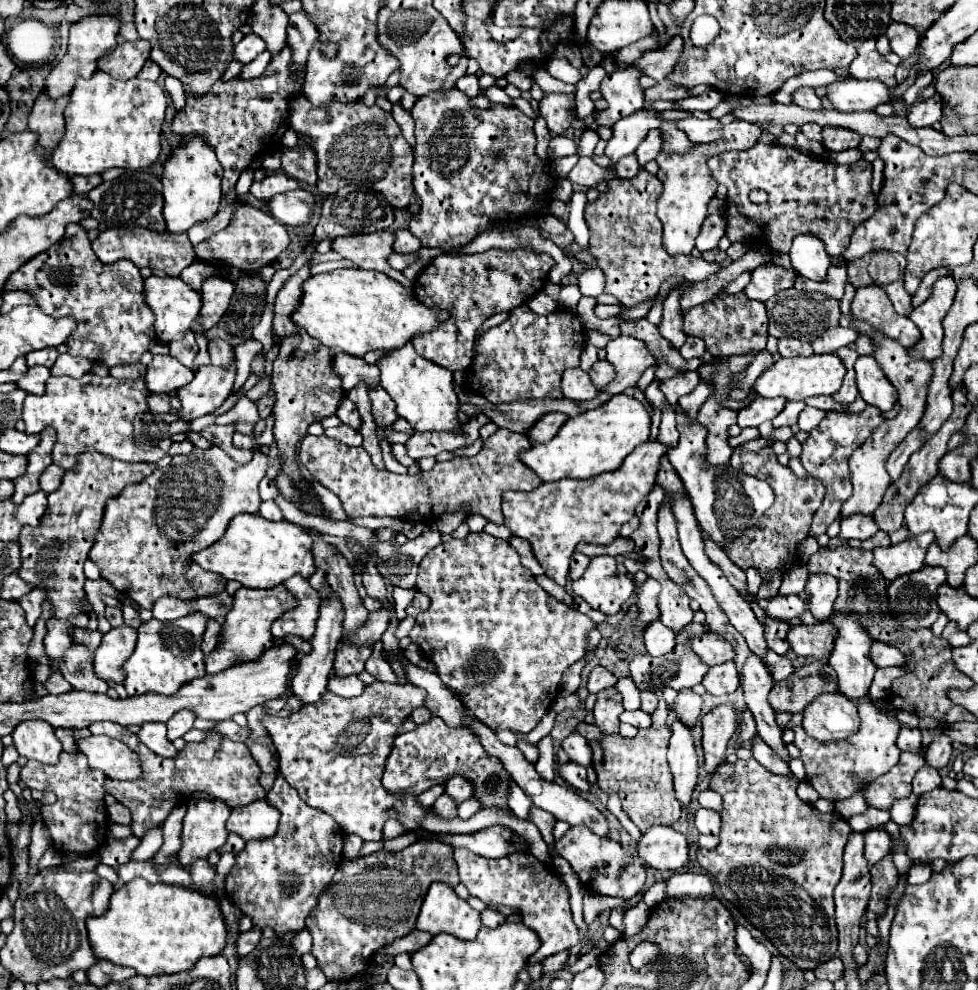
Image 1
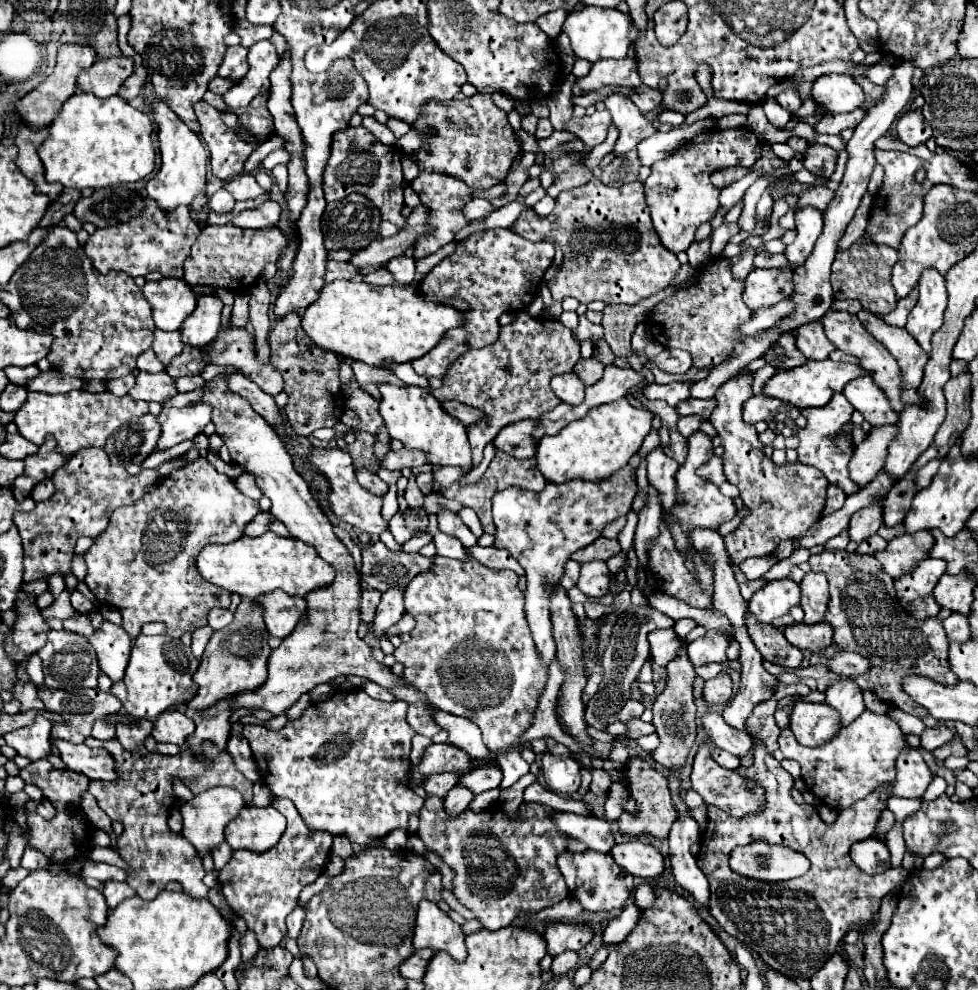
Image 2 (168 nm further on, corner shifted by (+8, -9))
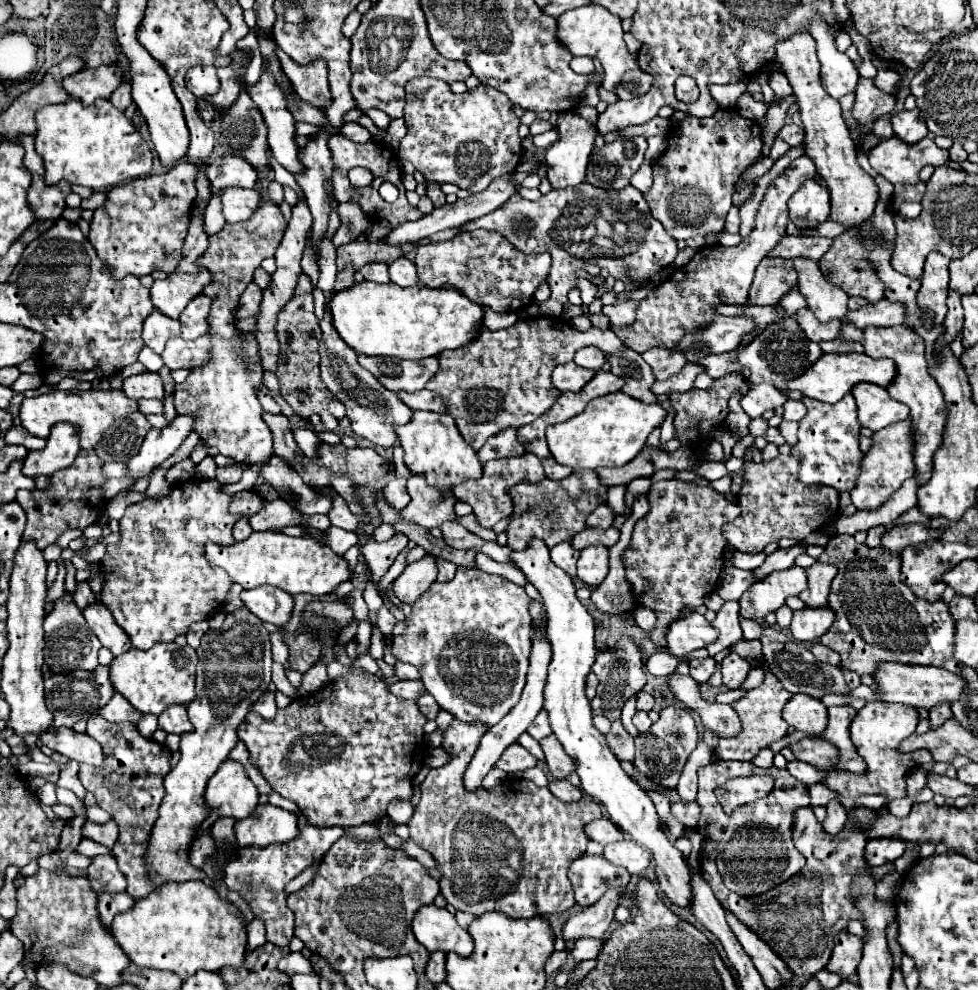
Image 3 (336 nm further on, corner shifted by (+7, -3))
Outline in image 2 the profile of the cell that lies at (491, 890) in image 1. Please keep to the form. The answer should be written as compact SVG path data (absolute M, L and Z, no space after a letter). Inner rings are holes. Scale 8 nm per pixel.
M550 923L544 931L550 955L558 955L568 949L580 951L592 941L592 937L594 929L590 923Z

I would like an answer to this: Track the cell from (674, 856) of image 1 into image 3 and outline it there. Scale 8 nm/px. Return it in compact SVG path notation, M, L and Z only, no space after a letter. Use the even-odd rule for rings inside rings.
M625 839L621 843L611 843L605 847L605 857L613 865L625 867L631 875L643 873L651 863L651 853L637 845L633 839Z

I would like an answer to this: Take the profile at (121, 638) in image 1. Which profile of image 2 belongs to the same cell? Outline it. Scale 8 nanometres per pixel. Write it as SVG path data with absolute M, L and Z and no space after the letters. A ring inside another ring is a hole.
M104 621L90 635L90 643L96 649L100 669L112 681L120 681L124 677L124 669L130 659L130 649L132 649L130 635L120 625Z

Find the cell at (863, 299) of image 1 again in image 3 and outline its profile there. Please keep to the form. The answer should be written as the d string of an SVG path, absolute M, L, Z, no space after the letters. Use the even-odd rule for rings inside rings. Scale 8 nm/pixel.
M895 325L895 327L867 327L863 347L869 357L887 357L895 361L897 371L895 371L893 381L887 385L887 391L893 399L905 403L911 409L911 421L915 427L915 453L913 455L915 455L919 485L923 485L923 481L931 477L933 455L941 447L943 427L947 419L947 405L943 401L943 393L927 369L925 343L911 327Z

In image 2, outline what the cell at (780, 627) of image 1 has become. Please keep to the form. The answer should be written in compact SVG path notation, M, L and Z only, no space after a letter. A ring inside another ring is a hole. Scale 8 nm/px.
M748 613L746 625L748 625L748 633L754 645L758 645L758 651L762 653L764 659L768 659L770 663L778 663L782 667L790 667L790 669L802 667L802 659L804 659L802 651L790 645L782 631L778 631L772 625L756 623L756 619L750 613Z

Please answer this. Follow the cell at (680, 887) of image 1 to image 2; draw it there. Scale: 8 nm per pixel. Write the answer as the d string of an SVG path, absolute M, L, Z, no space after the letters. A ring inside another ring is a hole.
M642 883L642 885L636 889L634 901L636 901L636 905L638 905L638 907L646 909L646 907L650 907L650 905L654 903L654 899L656 899L656 895L654 895L654 891L652 891L652 887L650 887L650 885Z

